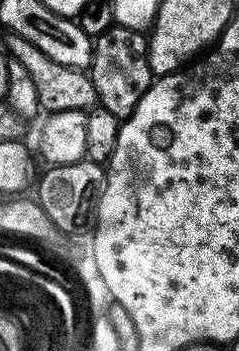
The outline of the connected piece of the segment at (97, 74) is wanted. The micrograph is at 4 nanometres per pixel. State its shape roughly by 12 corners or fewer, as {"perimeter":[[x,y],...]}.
{"perimeter":[[112,25],[94,38],[95,100],[125,119],[149,91],[148,38]]}

